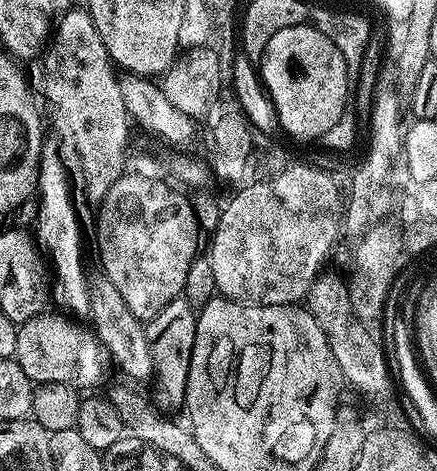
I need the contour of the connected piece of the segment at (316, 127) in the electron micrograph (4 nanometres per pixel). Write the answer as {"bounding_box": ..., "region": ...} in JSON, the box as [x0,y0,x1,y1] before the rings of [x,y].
{"bounding_box":[258,22,349,141],"region":[[[307,22],[278,29],[258,64],[259,78],[275,107],[279,126],[296,139],[320,141],[349,106],[348,66],[334,41]]]}

